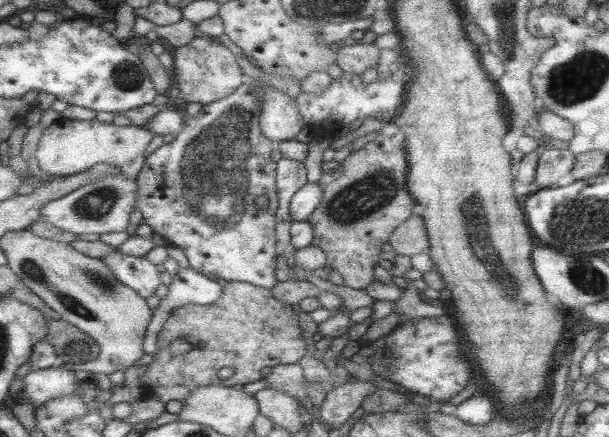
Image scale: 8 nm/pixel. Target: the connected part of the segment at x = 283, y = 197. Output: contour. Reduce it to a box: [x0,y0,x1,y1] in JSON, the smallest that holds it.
[275,158,307,220]

